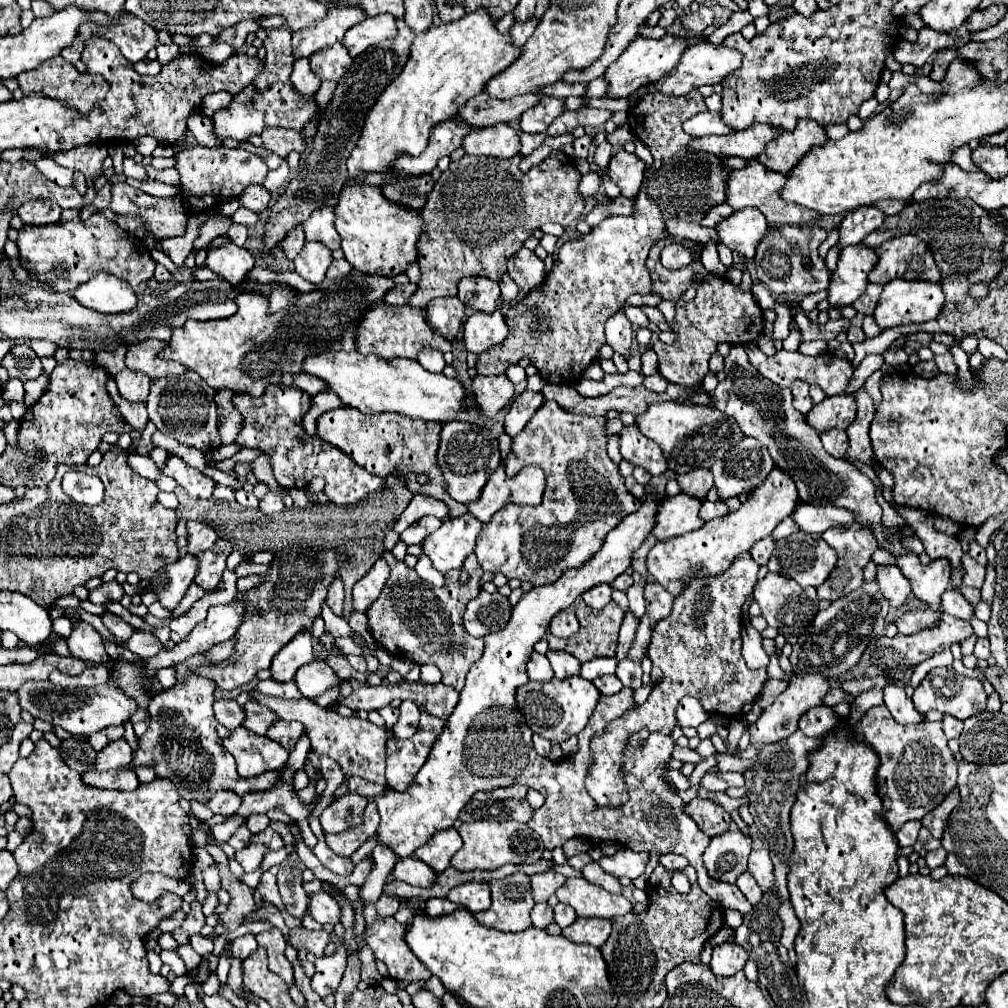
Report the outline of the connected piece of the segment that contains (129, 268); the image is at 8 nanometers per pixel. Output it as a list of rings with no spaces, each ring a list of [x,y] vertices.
[[[91,215],[89,219],[69,219],[59,223],[49,223],[43,227],[23,225],[19,229],[19,259],[25,269],[45,287],[55,291],[75,291],[79,285],[87,283],[95,273],[111,273],[133,287],[137,295],[147,289],[147,281],[153,277],[155,261],[151,255],[139,255],[139,241],[127,235],[119,225],[111,223],[103,215]]]

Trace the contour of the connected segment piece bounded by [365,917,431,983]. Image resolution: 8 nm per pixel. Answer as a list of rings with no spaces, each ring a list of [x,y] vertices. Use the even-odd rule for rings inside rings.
[[[377,917],[365,931],[365,943],[371,947],[375,959],[389,967],[389,977],[395,981],[419,981],[429,979],[431,973],[411,953],[405,943],[407,927],[397,923],[395,917]]]

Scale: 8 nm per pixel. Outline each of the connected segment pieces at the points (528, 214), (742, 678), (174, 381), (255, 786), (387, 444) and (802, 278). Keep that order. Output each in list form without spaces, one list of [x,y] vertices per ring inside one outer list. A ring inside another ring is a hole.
[[[553,151],[543,163],[523,173],[519,169],[521,155],[515,155],[507,161],[495,159],[495,157],[479,157],[479,155],[465,155],[461,161],[455,161],[449,165],[447,171],[441,173],[441,177],[435,181],[433,191],[429,193],[427,207],[421,211],[421,219],[425,223],[425,235],[419,235],[419,269],[421,277],[417,283],[415,295],[411,295],[409,305],[423,309],[431,299],[435,297],[455,297],[457,295],[457,283],[463,277],[489,277],[499,279],[505,273],[507,259],[523,247],[527,237],[539,229],[543,223],[553,221],[563,227],[569,223],[581,219],[585,201],[579,195],[579,179],[581,173],[575,169],[575,163],[571,157],[567,157],[563,151]]]
[[[743,553],[735,563],[717,577],[695,577],[689,587],[675,599],[673,613],[659,621],[649,643],[649,659],[661,667],[663,679],[653,687],[649,699],[607,725],[603,737],[593,741],[595,767],[587,775],[587,791],[599,807],[619,807],[627,797],[627,787],[621,775],[621,751],[627,737],[647,729],[669,735],[675,727],[675,709],[681,697],[697,697],[707,713],[739,717],[745,703],[753,703],[763,683],[769,679],[765,669],[749,669],[741,655],[741,607],[747,593],[753,591],[759,565],[749,553]]]
[[[185,371],[177,377],[163,377],[159,381],[153,381],[151,393],[147,399],[147,411],[149,419],[157,425],[157,429],[165,435],[175,437],[179,443],[209,451],[221,447],[219,433],[217,433],[217,403],[215,403],[215,391],[207,387],[203,379],[197,377],[193,371]]]
[[[189,671],[183,681],[177,681],[171,689],[161,691],[149,703],[149,727],[139,737],[139,745],[133,751],[135,767],[151,767],[159,777],[167,777],[175,783],[181,797],[187,801],[207,801],[215,791],[229,789],[237,795],[251,791],[267,791],[279,781],[279,771],[263,773],[259,777],[241,777],[235,769],[235,759],[223,747],[215,727],[213,701],[217,685],[215,681]]]
[[[339,407],[323,413],[317,419],[317,435],[349,455],[357,465],[365,467],[369,473],[387,477],[391,473],[401,475],[411,493],[431,495],[449,507],[449,519],[467,513],[467,507],[455,503],[447,495],[447,481],[443,479],[435,455],[439,449],[441,423],[423,423],[423,419],[403,419],[403,415],[359,415],[355,407]],[[417,475],[427,475],[427,483],[417,483]]]
[[[783,225],[783,227],[769,227],[767,237],[759,241],[755,253],[757,277],[761,283],[767,285],[771,293],[785,293],[785,295],[809,295],[829,287],[831,271],[827,269],[825,261],[819,257],[819,245],[827,239],[827,231],[813,225],[813,233],[809,227],[797,225]]]

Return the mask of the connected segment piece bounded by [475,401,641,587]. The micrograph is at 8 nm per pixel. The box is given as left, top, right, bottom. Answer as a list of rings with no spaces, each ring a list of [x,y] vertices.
[[[545,403],[527,423],[527,427],[513,437],[511,451],[505,459],[507,475],[517,475],[527,465],[539,465],[545,471],[547,487],[539,507],[511,505],[499,509],[487,525],[477,535],[475,555],[483,571],[503,573],[507,579],[527,581],[533,587],[543,587],[555,583],[567,569],[579,567],[591,559],[603,545],[605,535],[627,515],[639,509],[641,501],[635,499],[625,489],[625,479],[619,475],[617,465],[607,455],[607,437],[605,437],[605,417],[587,417],[563,411],[557,403]]]

